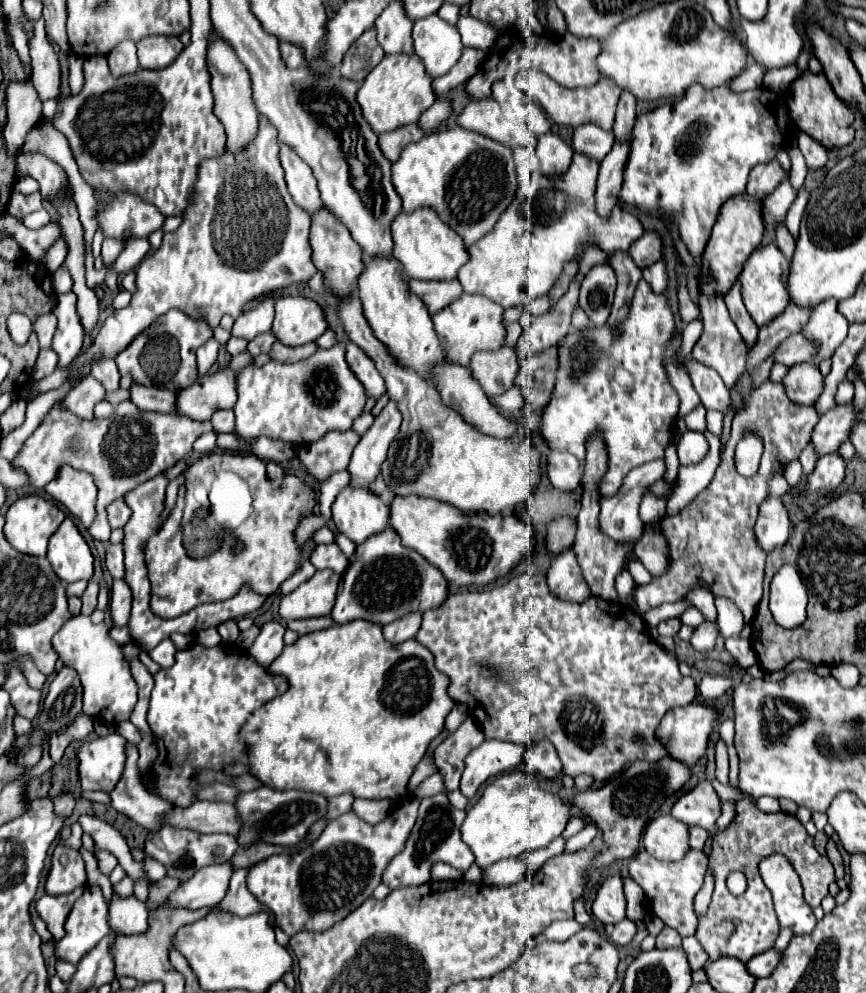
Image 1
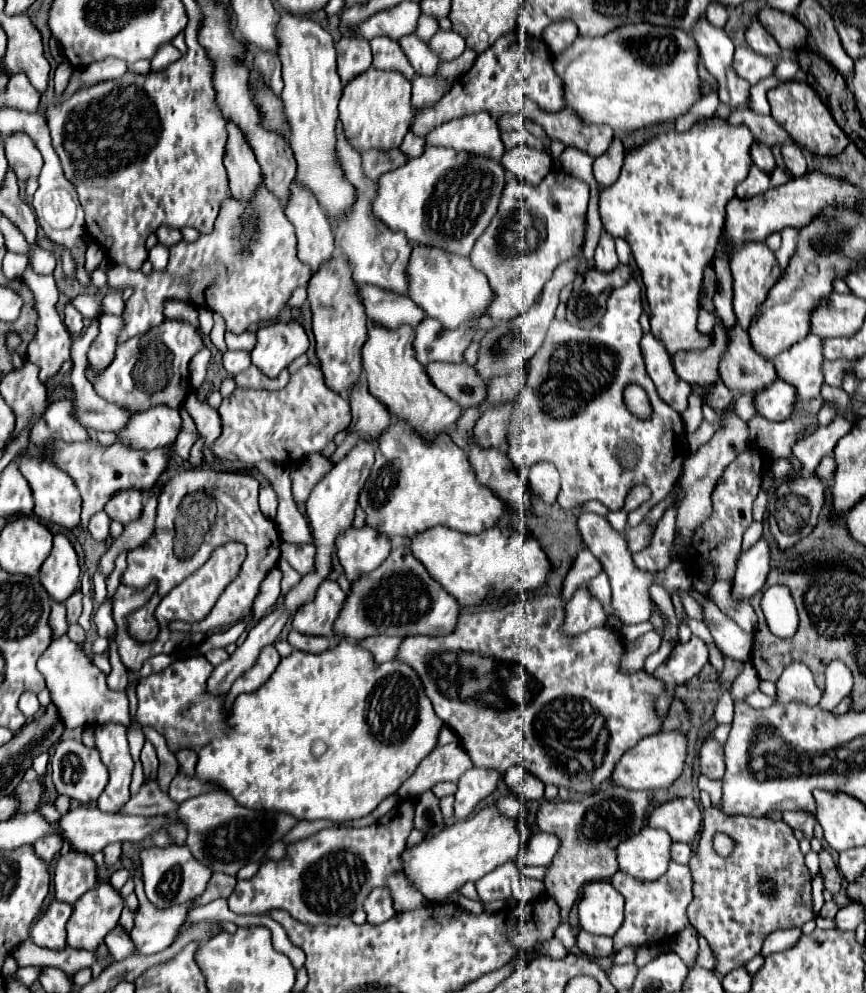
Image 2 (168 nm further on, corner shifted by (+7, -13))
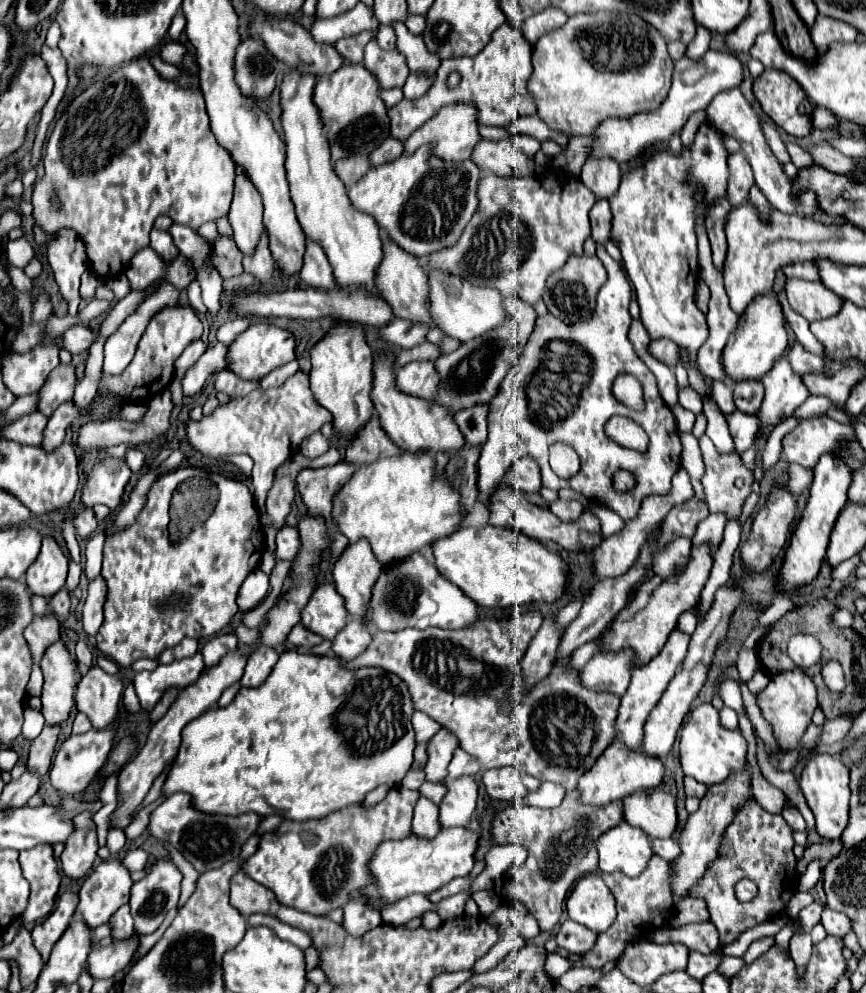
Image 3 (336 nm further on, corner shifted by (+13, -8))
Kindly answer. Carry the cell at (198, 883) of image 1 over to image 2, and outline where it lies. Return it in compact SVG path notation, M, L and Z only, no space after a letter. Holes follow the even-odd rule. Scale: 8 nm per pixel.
M140 876L133 877L135 893L141 907L135 917L135 927L131 929L129 935L135 941L139 955L153 955L175 941L179 929L187 923L189 911L195 907L195 901L189 899L185 901L185 905L171 905L169 909L157 909L153 903L149 903Z

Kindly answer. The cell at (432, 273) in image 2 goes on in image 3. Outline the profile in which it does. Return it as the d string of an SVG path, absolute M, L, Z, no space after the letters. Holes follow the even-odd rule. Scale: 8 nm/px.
M427 270L429 274L429 302L431 302L431 316L437 322L437 326L451 338L459 342L469 342L473 338L483 336L485 332L491 332L505 324L507 312L503 308L503 296L501 292L493 288L479 288L471 282L453 276L443 274L439 270Z

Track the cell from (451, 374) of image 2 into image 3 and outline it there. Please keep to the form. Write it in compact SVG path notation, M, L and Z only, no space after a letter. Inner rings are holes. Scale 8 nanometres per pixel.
M409 362L403 368L397 370L395 386L409 394L409 396L419 396L419 398L433 398L437 392L439 376L433 368L433 362Z

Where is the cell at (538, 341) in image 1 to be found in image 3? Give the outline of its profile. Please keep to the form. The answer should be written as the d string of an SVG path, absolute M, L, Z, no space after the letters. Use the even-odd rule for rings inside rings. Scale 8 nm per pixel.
M471 406L453 416L471 446L483 446L487 440L487 408L489 406Z

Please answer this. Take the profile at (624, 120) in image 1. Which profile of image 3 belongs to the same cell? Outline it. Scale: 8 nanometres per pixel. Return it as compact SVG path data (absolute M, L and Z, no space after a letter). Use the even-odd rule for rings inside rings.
M611 158L587 160L581 170L581 182L595 192L597 198L609 198L617 192L621 182L621 170Z

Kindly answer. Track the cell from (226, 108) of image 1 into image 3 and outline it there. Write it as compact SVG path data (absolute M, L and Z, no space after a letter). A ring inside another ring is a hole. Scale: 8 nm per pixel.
M237 168L237 180L235 180L235 196L229 210L229 224L233 228L233 238L237 242L237 248L243 254L253 254L261 234L265 232L263 226L263 204L257 188L243 176Z

